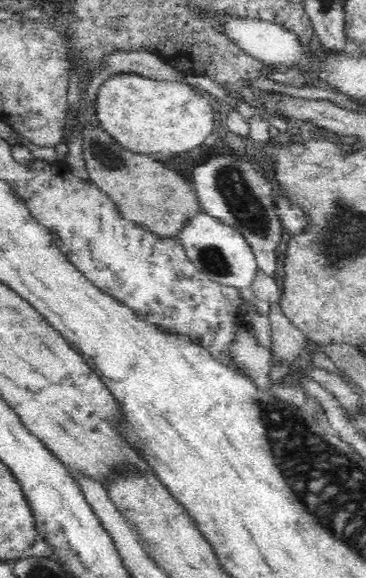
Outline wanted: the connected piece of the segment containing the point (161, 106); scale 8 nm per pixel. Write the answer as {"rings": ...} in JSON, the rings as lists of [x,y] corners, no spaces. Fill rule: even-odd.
{"rings":[[[120,73],[109,76],[99,87],[96,110],[99,125],[128,150],[142,154],[172,152],[182,154],[200,146],[213,131],[214,110],[211,98],[185,81],[152,80],[140,74]]]}

